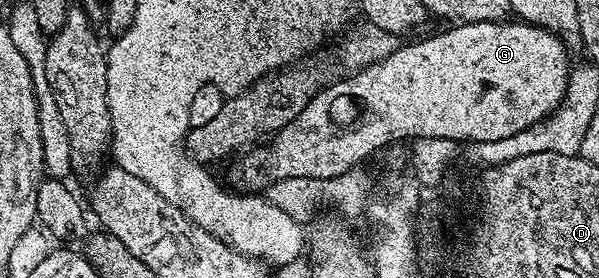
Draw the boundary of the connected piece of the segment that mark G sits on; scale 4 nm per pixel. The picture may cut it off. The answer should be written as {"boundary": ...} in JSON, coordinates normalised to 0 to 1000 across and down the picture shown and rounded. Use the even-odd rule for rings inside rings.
{"boundary":[[[866,68],[761,83],[743,119],[688,147],[683,162],[681,151],[669,158],[668,173],[644,198],[644,212],[574,270],[581,277],[556,306],[543,302],[524,356],[511,371],[511,399],[466,464],[449,504],[454,507],[449,522],[434,514],[416,532],[394,594],[399,676],[441,687],[471,644],[569,637],[608,586],[601,579],[611,576],[619,550],[659,507],[731,493],[763,514],[793,514],[865,486],[865,471],[903,446],[943,360],[952,273],[947,187],[942,151],[927,119],[905,90],[885,90]]]}

